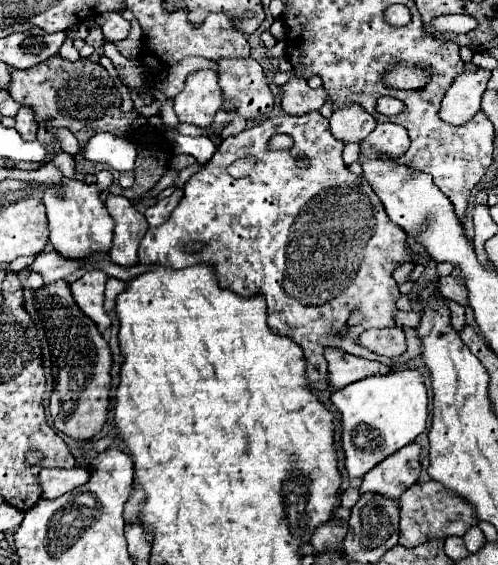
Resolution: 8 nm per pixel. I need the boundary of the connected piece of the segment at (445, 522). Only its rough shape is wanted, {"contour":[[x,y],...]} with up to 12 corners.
{"contour":[[440,482],[400,496],[400,540],[464,536],[474,508]]}

